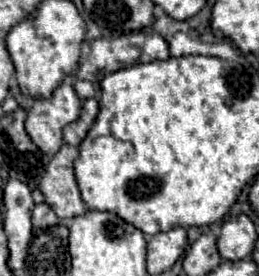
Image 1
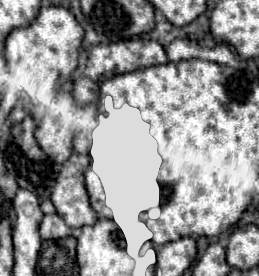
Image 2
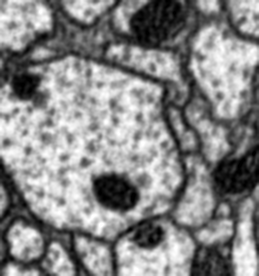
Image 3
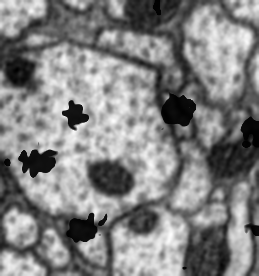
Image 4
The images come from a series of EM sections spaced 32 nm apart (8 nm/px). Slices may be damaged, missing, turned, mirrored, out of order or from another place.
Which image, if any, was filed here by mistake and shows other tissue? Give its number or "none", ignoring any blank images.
none

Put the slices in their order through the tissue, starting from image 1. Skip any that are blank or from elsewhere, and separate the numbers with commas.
1, 2, 4, 3

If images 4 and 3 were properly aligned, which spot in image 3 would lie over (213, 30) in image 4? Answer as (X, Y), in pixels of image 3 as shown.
(220, 45)

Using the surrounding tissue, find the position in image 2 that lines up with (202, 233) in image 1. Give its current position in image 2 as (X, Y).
(210, 243)

